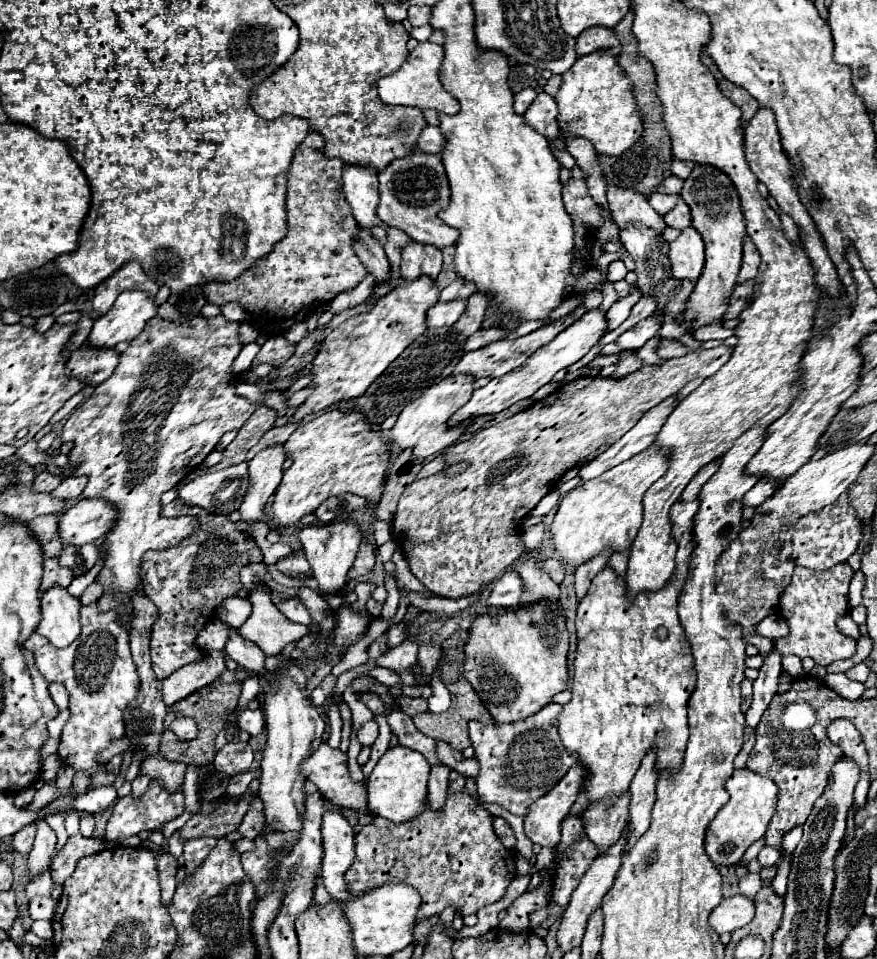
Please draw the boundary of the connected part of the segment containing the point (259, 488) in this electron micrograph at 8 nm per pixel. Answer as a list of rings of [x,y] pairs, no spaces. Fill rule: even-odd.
[[[283,446],[267,448],[249,462],[249,490],[239,506],[239,514],[247,526],[257,524],[259,516],[263,516],[269,496],[281,482],[283,462],[285,462]]]

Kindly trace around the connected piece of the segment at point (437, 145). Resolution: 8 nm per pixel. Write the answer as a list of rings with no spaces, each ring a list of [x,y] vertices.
[[[427,126],[425,132],[421,132],[419,136],[419,150],[427,152],[427,154],[441,154],[443,148],[445,148],[447,140],[441,132],[441,128],[433,128],[433,126]]]

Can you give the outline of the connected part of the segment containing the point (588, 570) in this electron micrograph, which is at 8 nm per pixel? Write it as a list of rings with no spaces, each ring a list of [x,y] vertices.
[[[595,556],[589,564],[583,564],[581,568],[577,568],[575,572],[575,592],[577,592],[577,602],[583,600],[585,592],[589,592],[591,580],[595,578],[597,572],[601,572],[601,568],[605,568],[607,564],[607,556]]]

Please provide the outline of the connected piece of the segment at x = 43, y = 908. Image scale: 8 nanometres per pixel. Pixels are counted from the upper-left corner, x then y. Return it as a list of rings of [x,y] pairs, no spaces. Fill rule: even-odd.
[[[39,896],[29,902],[29,914],[33,920],[51,920],[57,902],[51,896]]]

